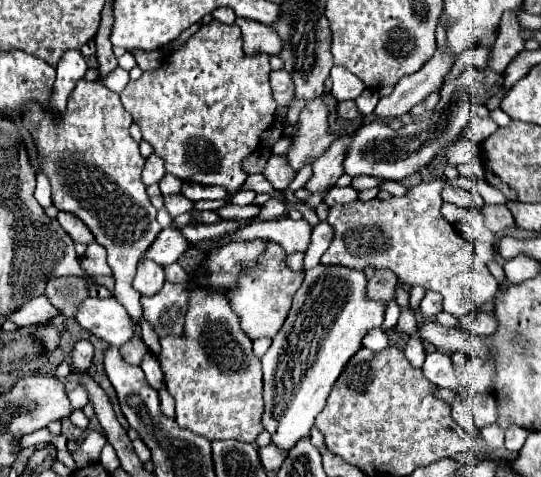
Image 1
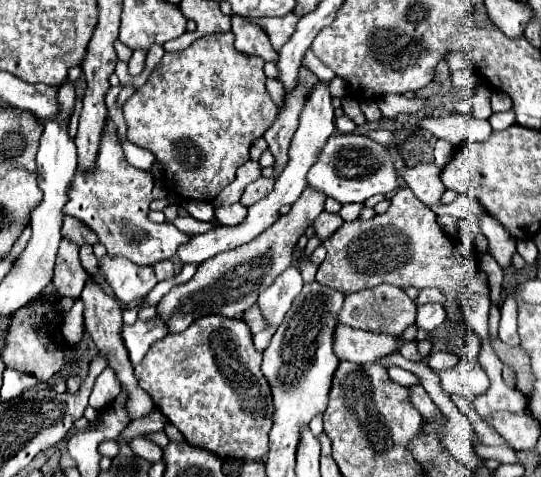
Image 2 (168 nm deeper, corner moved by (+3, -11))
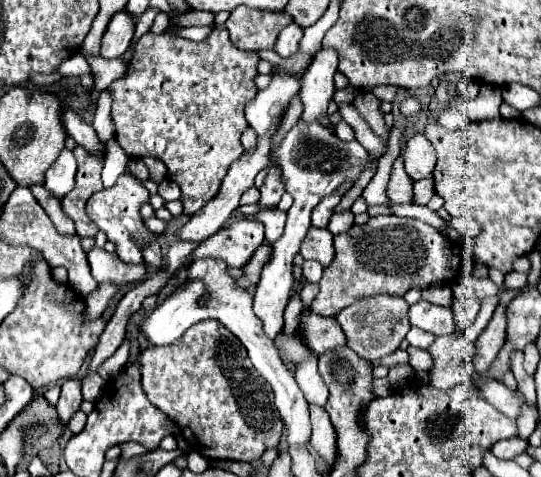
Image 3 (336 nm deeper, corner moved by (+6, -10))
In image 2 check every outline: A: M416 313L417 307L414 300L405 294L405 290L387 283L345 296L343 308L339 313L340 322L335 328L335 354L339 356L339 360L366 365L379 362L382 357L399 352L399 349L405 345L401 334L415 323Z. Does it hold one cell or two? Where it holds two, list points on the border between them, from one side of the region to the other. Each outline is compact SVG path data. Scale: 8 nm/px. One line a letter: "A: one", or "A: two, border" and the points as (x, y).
A: two, border (339, 322), (363, 330), (388, 332), (400, 336)

